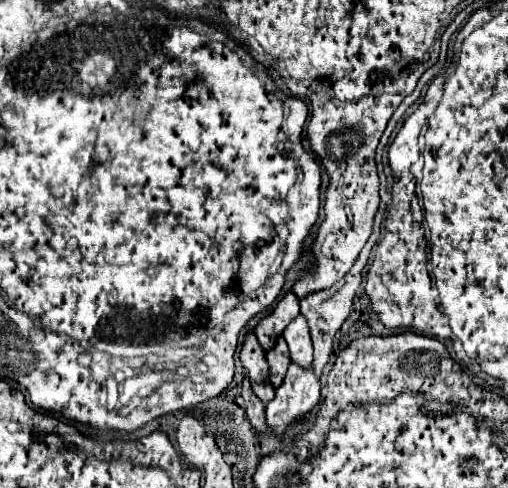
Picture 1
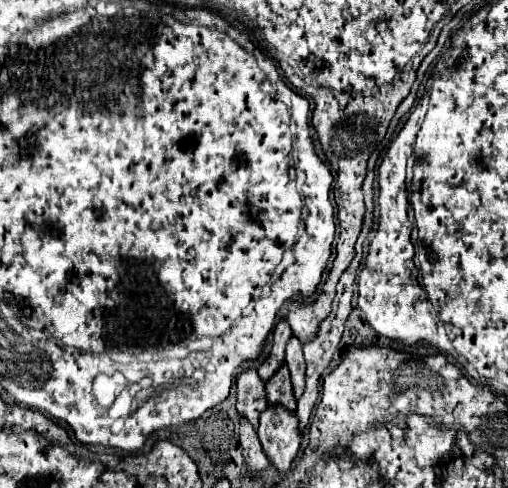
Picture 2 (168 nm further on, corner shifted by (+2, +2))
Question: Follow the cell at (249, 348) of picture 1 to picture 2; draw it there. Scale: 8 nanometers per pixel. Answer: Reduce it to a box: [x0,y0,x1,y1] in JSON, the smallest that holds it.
[236,367,268,427]

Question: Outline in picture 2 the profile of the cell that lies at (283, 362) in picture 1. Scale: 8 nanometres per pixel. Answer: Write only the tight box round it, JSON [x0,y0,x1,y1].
[266,365,296,409]

